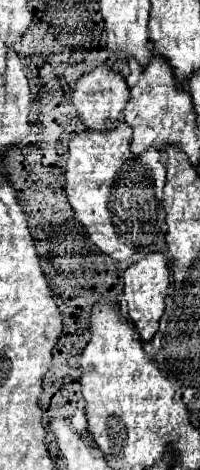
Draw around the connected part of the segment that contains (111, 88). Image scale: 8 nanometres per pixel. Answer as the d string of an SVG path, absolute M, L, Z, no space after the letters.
M102 62L94 70L82 74L78 78L74 94L72 94L72 102L78 110L78 116L86 124L86 128L102 130L102 128L110 128L110 124L106 124L106 120L118 120L120 118L120 112L124 110L128 96L130 96L130 88L128 88L124 76L116 70L112 70L106 62Z

